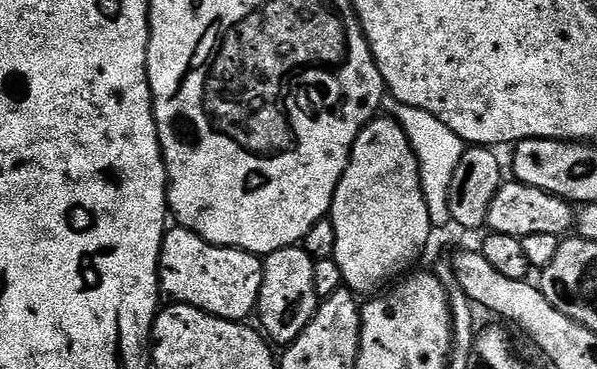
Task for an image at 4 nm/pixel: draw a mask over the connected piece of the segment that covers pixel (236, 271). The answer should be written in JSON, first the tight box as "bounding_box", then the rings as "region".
{"bounding_box":[159,228,265,322],"region":[[[169,228],[165,231],[165,239],[161,245],[161,265],[159,267],[159,290],[162,295],[165,294],[174,303],[183,306],[194,306],[203,312],[207,312],[211,316],[219,316],[223,320],[231,320],[232,322],[245,322],[246,319],[256,311],[257,301],[259,300],[259,292],[263,288],[263,272],[265,271],[264,261],[258,255],[247,252],[246,250],[237,250],[233,246],[213,246],[207,240],[203,240],[195,232],[184,228]]]}

